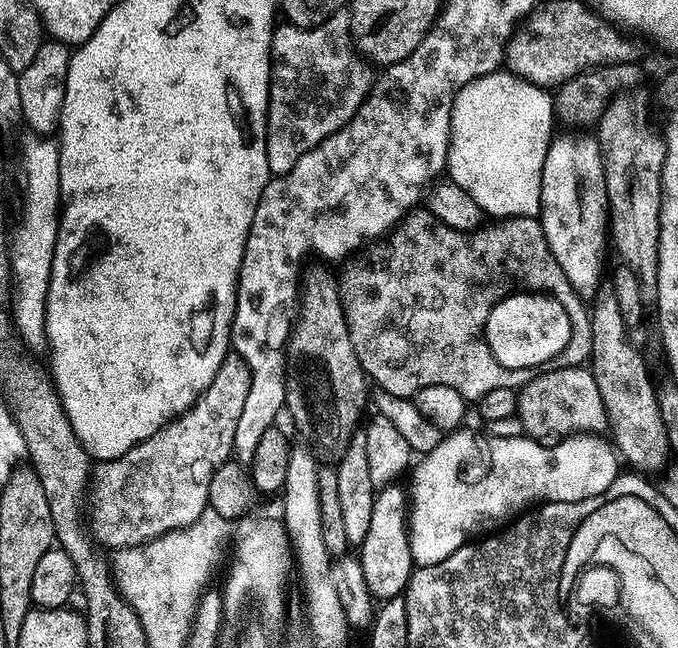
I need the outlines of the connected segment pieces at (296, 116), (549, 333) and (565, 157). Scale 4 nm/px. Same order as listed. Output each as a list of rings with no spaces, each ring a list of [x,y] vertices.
[[[341,10],[333,14],[326,22],[322,22],[316,28],[300,28],[297,24],[281,23],[272,29],[272,77],[268,83],[268,121],[266,122],[266,158],[268,159],[268,171],[272,174],[291,172],[294,170],[294,162],[302,158],[314,146],[318,146],[330,134],[334,134],[342,126],[350,122],[350,118],[364,104],[364,99],[368,97],[374,83],[374,72],[362,59],[359,52],[354,47],[352,38],[352,22],[347,11]]]
[[[553,294],[548,300],[546,298],[532,298],[532,296],[522,296],[522,298],[510,298],[506,300],[499,310],[494,310],[490,318],[490,328],[484,328],[484,333],[490,336],[490,354],[495,358],[502,357],[504,348],[508,348],[508,359],[506,364],[511,369],[535,369],[535,364],[544,364],[555,361],[556,356],[570,342],[571,338],[571,318],[568,317],[565,308],[565,301],[559,295]]]
[[[582,136],[555,137],[548,145],[544,159],[542,182],[540,183],[540,225],[544,227],[544,237],[548,248],[554,254],[562,274],[570,282],[572,290],[584,302],[600,288],[604,276],[604,251],[610,248],[609,206],[607,184],[604,181],[604,157],[601,145],[595,139],[586,140]]]

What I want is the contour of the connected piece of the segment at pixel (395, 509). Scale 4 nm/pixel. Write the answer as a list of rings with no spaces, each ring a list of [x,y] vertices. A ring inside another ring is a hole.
[[[393,482],[379,489],[374,502],[374,515],[370,518],[370,534],[358,545],[360,567],[358,573],[362,584],[377,601],[385,602],[401,595],[408,587],[413,563],[408,545],[408,524],[406,521],[406,492],[399,483]]]

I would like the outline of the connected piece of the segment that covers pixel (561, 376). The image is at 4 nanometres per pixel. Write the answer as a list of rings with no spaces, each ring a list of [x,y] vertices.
[[[584,366],[553,367],[553,372],[544,372],[541,376],[533,375],[516,397],[516,413],[525,433],[532,438],[556,436],[564,438],[580,432],[598,432],[607,425],[606,412],[603,408],[600,390],[594,373]]]

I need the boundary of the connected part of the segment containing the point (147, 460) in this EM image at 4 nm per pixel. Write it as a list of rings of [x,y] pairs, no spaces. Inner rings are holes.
[[[192,407],[183,416],[176,417],[175,420],[170,421],[162,430],[158,430],[149,440],[136,444],[124,456],[118,457],[117,460],[101,460],[95,465],[94,475],[90,480],[90,494],[92,490],[92,528],[90,524],[90,532],[97,545],[103,546],[105,544],[106,547],[112,548],[111,550],[119,550],[121,548],[135,548],[137,544],[148,544],[154,538],[180,528],[185,522],[198,519],[206,511],[209,507],[210,482],[211,478],[214,477],[215,471],[208,469],[204,474],[201,474],[201,472],[190,472],[192,468],[190,468],[190,450],[188,448],[190,448],[190,442],[195,446],[196,442],[198,442],[198,436],[200,436],[200,429],[191,428],[197,420],[200,420],[197,410]]]

